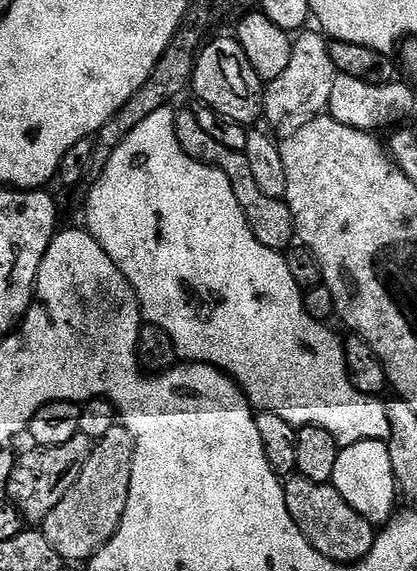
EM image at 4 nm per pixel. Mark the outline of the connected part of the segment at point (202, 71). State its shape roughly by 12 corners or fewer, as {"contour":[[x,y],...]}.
{"contour":[[231,35],[209,39],[192,71],[199,103],[252,126],[265,81]]}

